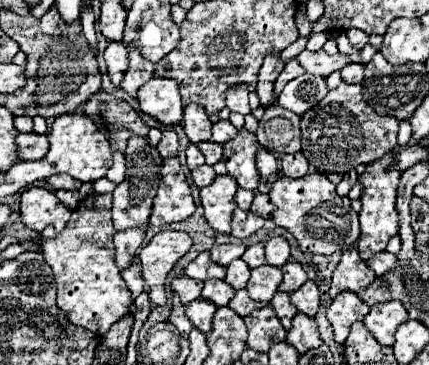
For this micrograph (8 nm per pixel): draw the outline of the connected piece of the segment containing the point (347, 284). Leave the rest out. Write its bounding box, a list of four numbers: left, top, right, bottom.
[328,246,374,298]

